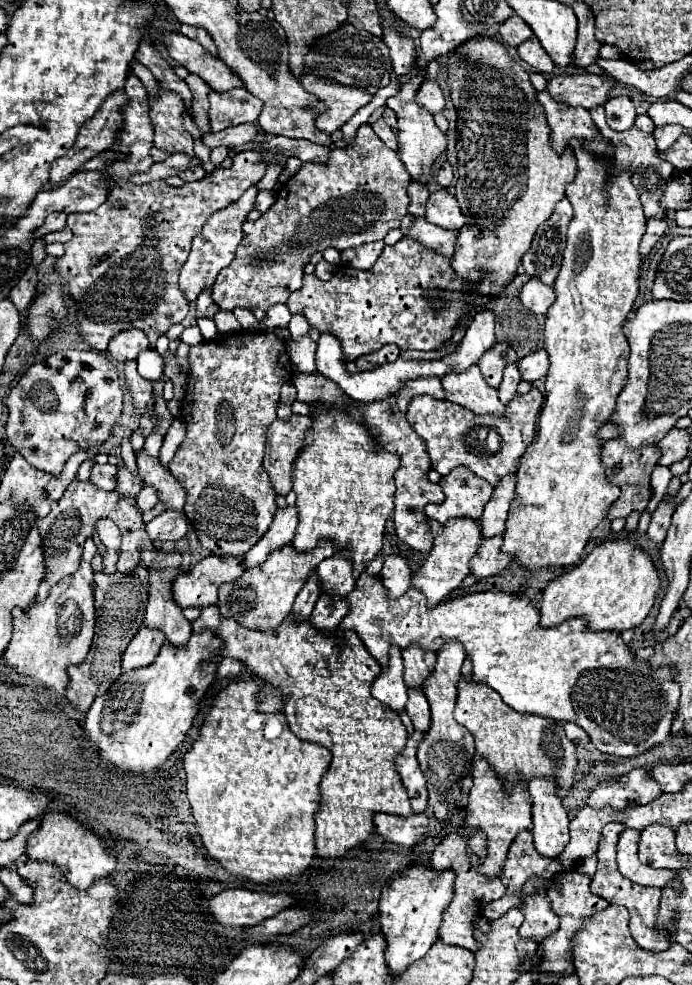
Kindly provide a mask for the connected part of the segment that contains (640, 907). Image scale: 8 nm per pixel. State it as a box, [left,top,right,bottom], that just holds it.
[591,823,671,953]

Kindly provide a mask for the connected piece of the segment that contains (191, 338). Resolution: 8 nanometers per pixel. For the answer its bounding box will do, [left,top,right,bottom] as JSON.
[180,326,203,346]

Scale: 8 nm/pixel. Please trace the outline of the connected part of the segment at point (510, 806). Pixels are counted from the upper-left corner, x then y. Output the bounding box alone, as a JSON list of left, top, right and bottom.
[463,759,531,879]

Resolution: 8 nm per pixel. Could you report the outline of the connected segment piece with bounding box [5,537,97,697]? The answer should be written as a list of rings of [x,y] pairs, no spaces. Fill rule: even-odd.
[[[89,537],[83,547],[81,565],[73,575],[61,579],[43,603],[33,603],[27,611],[13,609],[13,637],[5,651],[5,665],[51,689],[57,697],[65,697],[69,681],[67,669],[69,665],[85,661],[95,635],[95,597],[91,591],[93,569],[89,565],[95,553],[97,547]]]

